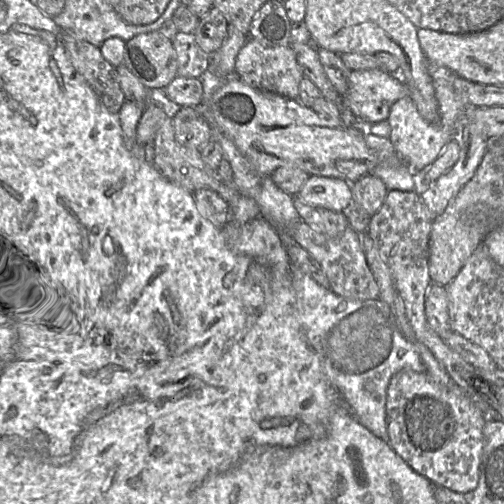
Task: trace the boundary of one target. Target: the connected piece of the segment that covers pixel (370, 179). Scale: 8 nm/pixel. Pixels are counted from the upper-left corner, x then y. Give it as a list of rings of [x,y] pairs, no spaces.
[[[365,175],[351,185],[353,201],[369,215],[374,215],[382,206],[388,193],[384,182],[375,175]]]

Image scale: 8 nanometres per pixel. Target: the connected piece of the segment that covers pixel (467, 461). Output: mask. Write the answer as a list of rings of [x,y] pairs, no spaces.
[[[402,369],[391,378],[387,388],[386,421],[388,443],[417,473],[434,485],[456,492],[468,492],[477,486],[487,418],[461,388],[445,389],[435,384],[425,372]]]

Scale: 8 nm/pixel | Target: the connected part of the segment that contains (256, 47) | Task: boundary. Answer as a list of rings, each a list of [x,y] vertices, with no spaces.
[[[250,37],[236,57],[234,75],[252,87],[290,99],[298,99],[300,82],[304,77],[291,46],[268,47]]]

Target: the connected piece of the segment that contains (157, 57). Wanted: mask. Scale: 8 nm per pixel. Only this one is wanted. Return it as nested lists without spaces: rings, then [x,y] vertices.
[[[159,30],[139,34],[126,42],[123,65],[148,90],[165,90],[177,77],[173,41]]]

